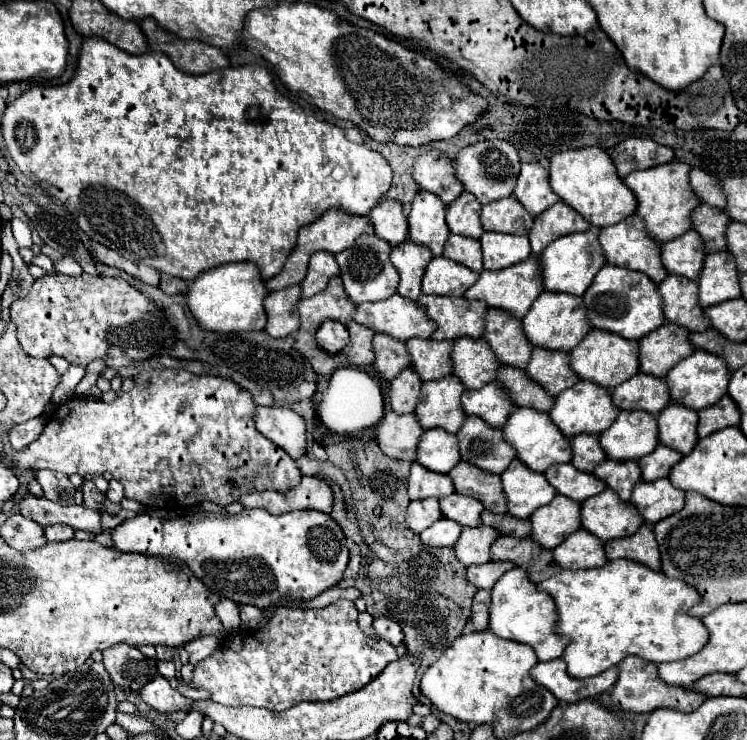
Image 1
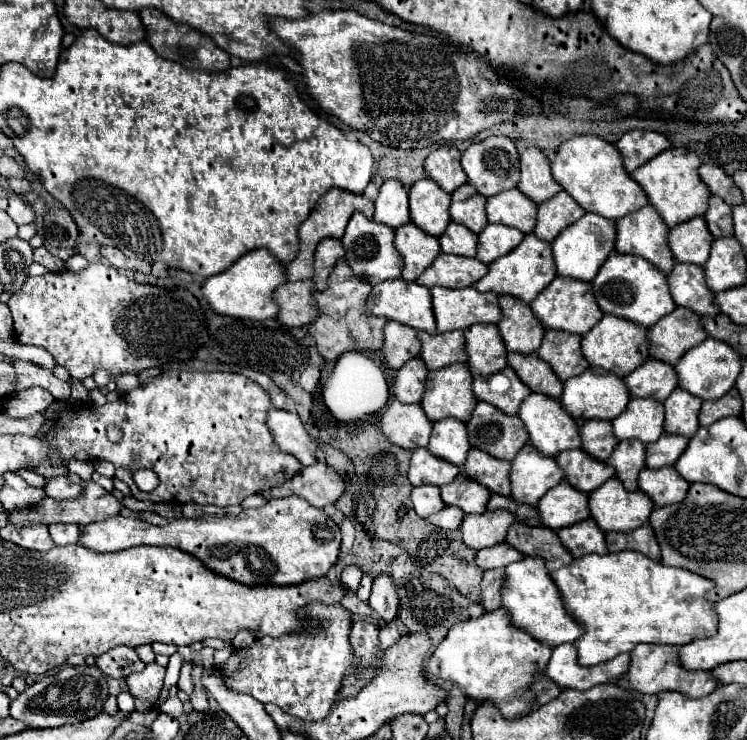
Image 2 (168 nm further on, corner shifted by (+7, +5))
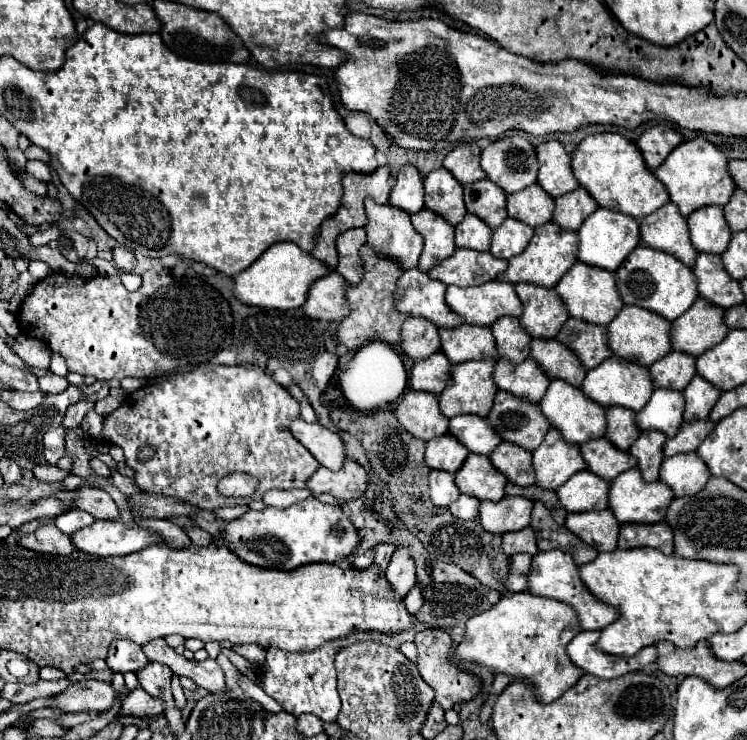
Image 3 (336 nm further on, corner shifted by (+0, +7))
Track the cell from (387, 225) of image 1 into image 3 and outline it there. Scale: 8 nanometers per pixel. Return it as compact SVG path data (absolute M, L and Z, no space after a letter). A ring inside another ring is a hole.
M405 165L397 179L395 185L391 189L391 197L389 197L389 205L403 209L405 213L417 213L423 209L423 183L421 183L421 175L417 173L417 169L413 165Z

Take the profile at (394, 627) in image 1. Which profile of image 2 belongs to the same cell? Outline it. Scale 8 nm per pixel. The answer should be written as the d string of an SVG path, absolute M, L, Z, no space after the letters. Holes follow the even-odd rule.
M380 573L374 579L368 603L386 623L396 617L396 613L398 613L398 593L396 593L396 585L392 583L390 575Z

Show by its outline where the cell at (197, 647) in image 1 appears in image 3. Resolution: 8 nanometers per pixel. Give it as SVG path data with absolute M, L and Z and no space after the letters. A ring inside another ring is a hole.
M233 645L231 649L255 665L261 665L265 659L265 649L259 645Z

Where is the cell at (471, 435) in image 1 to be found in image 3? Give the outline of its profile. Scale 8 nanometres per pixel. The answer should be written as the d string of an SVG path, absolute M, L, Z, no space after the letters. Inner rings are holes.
M497 391L487 421L503 441L515 443L527 451L539 447L545 433L551 429L549 421L539 411L539 405L517 399L505 391Z

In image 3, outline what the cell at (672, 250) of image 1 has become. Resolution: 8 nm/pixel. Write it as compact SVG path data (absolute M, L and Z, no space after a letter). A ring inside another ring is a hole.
M701 207L687 217L691 245L697 253L721 255L731 239L721 207Z

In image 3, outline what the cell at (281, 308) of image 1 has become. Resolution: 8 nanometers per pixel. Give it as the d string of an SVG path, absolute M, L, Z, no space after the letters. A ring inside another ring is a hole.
M333 271L309 285L307 301L303 303L303 313L317 321L341 321L349 315L349 303L345 299L345 281Z

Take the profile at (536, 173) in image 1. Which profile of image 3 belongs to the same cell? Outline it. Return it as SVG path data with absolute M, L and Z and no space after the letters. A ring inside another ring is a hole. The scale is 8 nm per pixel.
M545 141L537 145L539 173L537 183L551 195L559 197L579 187L571 173L571 157L565 153L559 141Z

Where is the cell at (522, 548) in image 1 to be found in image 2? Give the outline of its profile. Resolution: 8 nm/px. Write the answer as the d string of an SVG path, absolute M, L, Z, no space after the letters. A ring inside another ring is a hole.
M516 521L506 535L506 543L524 555L540 555L548 571L556 571L574 561L572 553L560 543L556 531L548 527L528 527Z

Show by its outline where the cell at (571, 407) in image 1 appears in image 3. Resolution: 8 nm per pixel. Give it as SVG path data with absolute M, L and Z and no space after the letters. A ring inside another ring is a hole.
M609 357L607 361L603 361L601 365L597 365L595 369L587 371L581 391L587 399L595 401L601 407L625 407L631 411L639 411L651 397L653 393L653 383L649 377L649 371L637 363L629 363L625 359L617 359L617 357Z

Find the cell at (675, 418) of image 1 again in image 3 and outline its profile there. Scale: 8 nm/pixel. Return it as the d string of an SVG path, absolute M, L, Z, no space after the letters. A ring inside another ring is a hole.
M695 375L691 379L691 383L685 387L683 395L685 395L683 419L685 421L697 421L697 419L709 417L709 411L717 403L721 391L717 387L713 387L711 383L707 383L703 377Z

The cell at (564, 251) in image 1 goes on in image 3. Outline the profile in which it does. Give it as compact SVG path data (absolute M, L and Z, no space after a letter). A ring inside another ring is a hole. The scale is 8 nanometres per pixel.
M597 209L591 213L577 231L579 237L579 251L577 261L593 267L601 267L605 271L617 271L623 259L637 247L639 243L639 223L623 213L615 213L609 209Z

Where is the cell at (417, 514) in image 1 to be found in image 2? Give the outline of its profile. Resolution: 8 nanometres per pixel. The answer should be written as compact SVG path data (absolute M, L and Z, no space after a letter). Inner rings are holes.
M420 485L412 489L412 503L414 503L414 511L420 517L430 517L432 513L438 513L440 509L444 509L444 501L440 497L440 489L436 485Z

